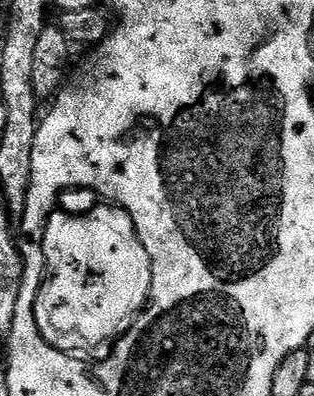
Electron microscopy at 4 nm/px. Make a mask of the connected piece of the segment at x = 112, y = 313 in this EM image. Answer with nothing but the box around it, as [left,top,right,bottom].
[35,206,153,361]

